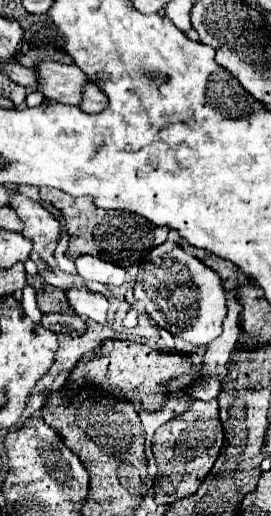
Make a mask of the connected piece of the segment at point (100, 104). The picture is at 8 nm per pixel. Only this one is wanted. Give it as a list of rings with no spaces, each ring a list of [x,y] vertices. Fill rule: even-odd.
[[[88,82],[84,86],[84,90],[82,90],[80,110],[86,110],[90,114],[98,114],[98,112],[102,112],[106,108],[106,104],[108,104],[108,98],[92,82]]]

